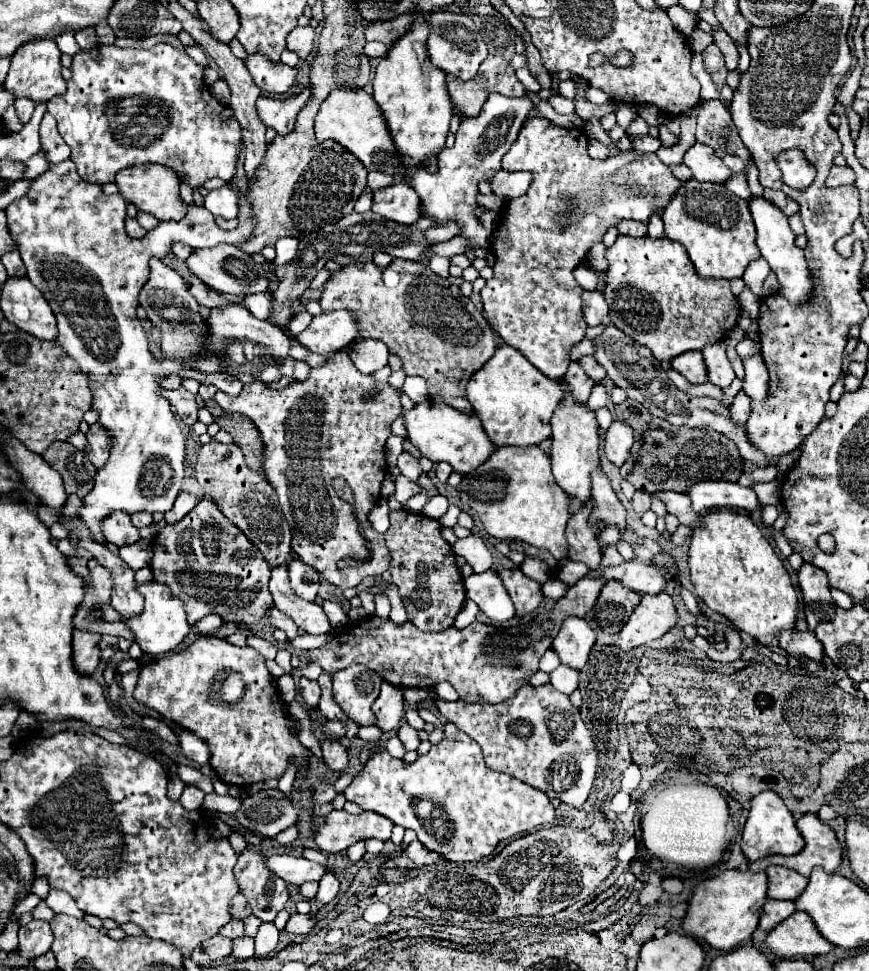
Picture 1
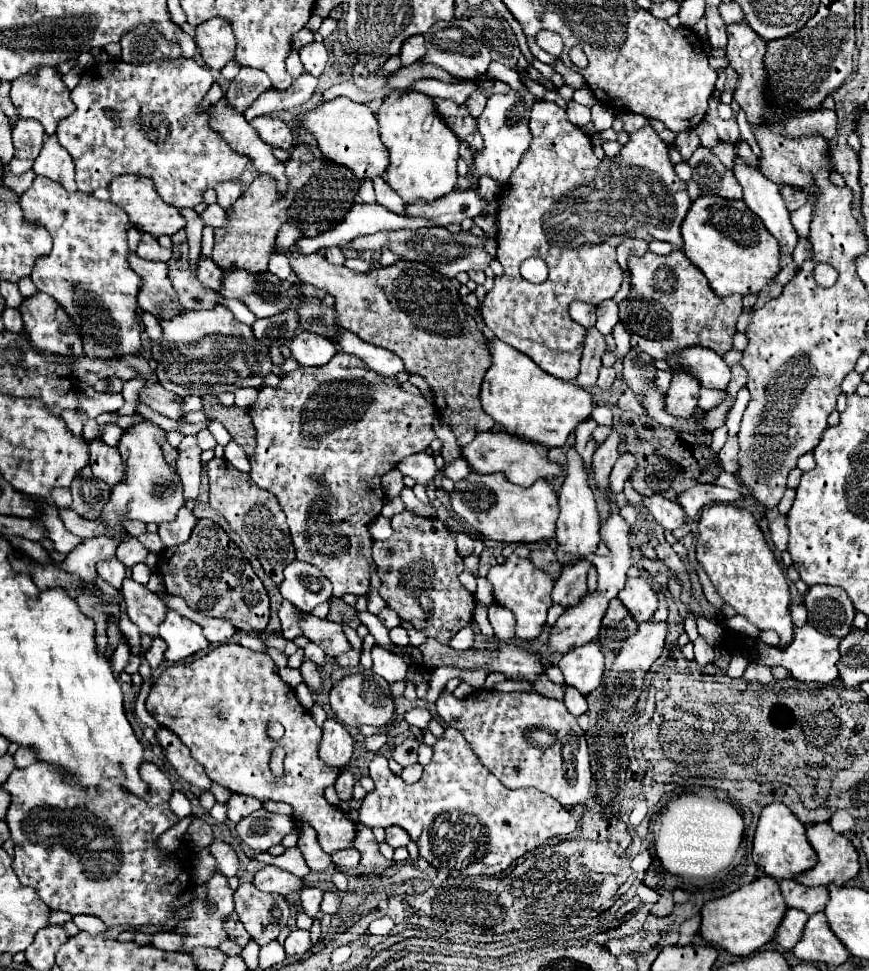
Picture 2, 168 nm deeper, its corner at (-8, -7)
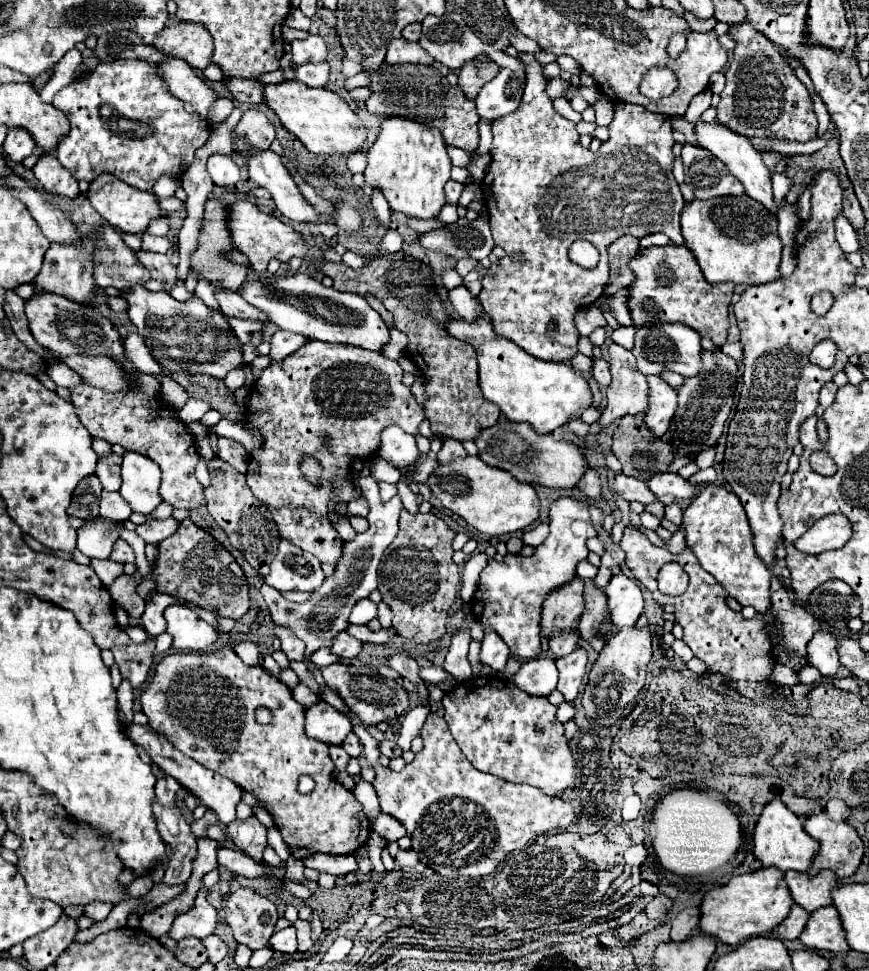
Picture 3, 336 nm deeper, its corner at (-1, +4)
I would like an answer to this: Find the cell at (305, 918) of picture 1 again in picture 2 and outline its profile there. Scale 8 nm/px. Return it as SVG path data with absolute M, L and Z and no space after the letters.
M293 929L289 933L289 937L283 943L287 955L305 955L311 949L311 941L309 941L309 931L301 931L301 929Z

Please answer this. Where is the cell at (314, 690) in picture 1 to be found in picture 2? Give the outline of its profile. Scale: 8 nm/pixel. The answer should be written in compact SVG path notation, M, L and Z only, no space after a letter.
M303 659L301 663L301 675L303 675L303 683L309 687L309 689L321 689L321 677L319 677L319 669L313 661L309 659Z

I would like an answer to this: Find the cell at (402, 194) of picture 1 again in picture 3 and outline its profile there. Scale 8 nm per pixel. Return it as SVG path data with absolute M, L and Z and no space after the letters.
M448 180L446 182L446 202L448 204L458 204L458 198L460 198L462 190L464 190L464 184L460 184L456 180Z

